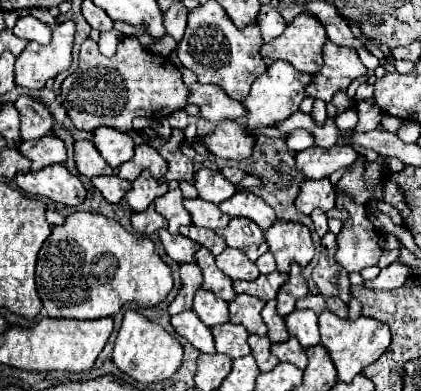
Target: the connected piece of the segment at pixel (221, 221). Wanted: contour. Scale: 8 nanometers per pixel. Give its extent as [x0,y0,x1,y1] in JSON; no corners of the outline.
[183,198,229,230]

